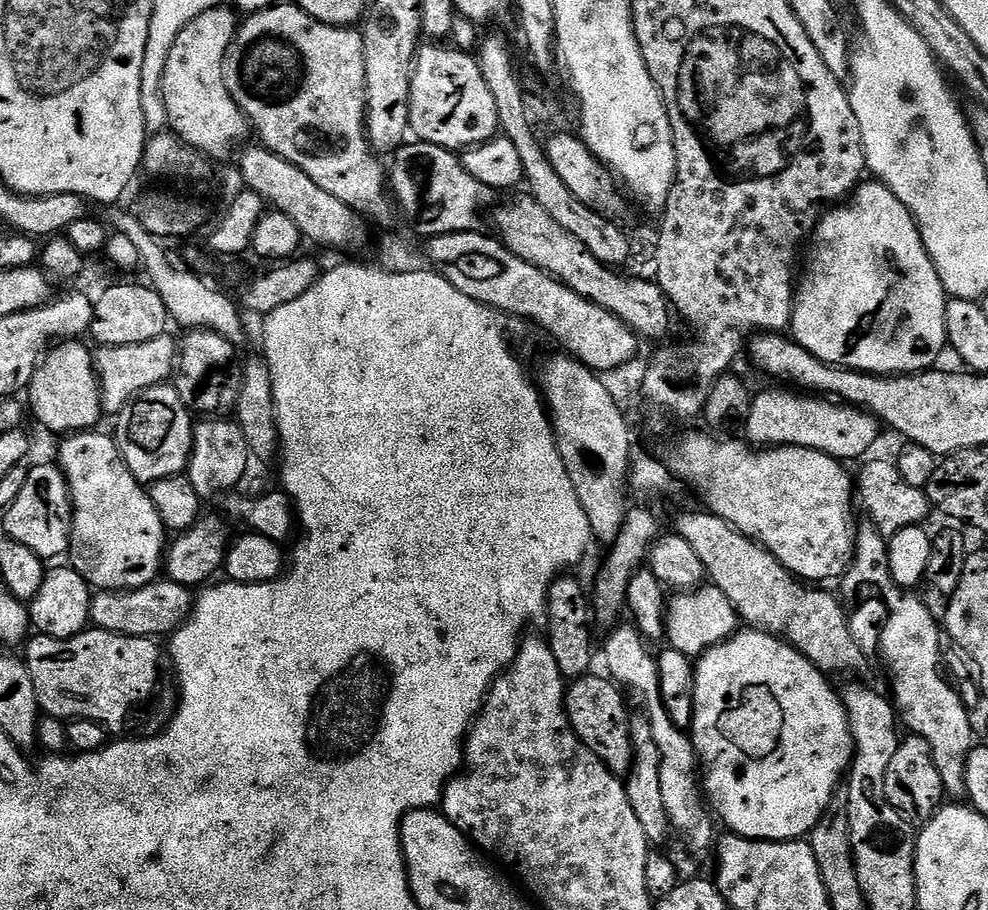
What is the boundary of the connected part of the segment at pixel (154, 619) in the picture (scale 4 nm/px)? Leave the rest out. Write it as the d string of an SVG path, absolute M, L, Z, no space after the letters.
M167 578L125 592L97 591L92 598L91 623L97 628L123 636L167 637L176 631L194 611L193 589Z

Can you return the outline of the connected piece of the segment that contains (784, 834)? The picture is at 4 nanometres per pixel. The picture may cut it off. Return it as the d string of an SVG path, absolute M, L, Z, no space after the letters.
M737 631L735 636L719 641L699 657L694 667L694 718L690 735L706 773L702 788L711 811L724 819L728 827L725 829L748 840L807 837L852 767L852 731L841 693L832 689L828 681L831 679L799 650L771 632Z

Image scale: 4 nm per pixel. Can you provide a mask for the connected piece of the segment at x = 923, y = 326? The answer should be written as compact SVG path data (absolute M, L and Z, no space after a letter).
M861 183L843 203L825 211L824 215L820 217L820 223L814 233L816 245L812 248L812 257L808 260L808 269L805 272L803 269L798 280L798 287L794 292L790 332L796 343L802 345L806 350L810 350L810 354L814 354L827 364L836 364L839 368L853 368L859 372L869 372L875 376L910 376L914 372L926 372L937 367L936 359L943 354L944 348L946 352L946 345L948 344L946 306L949 297L938 278L938 270L926 250L924 239L920 236L920 227L917 226L916 220L912 217L912 211L885 184L868 183Z

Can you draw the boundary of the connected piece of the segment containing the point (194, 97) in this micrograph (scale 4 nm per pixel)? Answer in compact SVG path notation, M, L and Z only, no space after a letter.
M221 6L206 10L206 14L194 18L184 27L182 34L178 34L174 42L174 50L170 50L170 58L166 58L166 74L162 82L168 128L180 139L185 140L191 148L204 153L213 161L226 159L232 152L232 144L246 139L248 132L250 136L248 118L236 105L224 81L224 57L227 56L228 48L232 45L232 40L238 31L237 13L229 8Z

